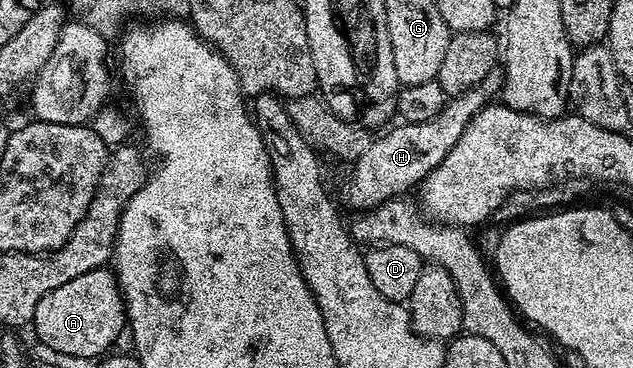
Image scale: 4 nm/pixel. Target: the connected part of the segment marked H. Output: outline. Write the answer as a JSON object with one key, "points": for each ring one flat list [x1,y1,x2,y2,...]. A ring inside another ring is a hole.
{"points":[[494,70,482,78,478,86,466,90,460,96,453,96,448,105,430,122,414,122,413,124,397,123,397,128,389,127,385,136,377,135,372,141,370,150,362,154,351,165,352,177,348,180,348,189,344,196,348,204,355,210,377,208,388,200,394,200,405,195,407,188,415,189,431,172,446,158,446,154,454,148,454,142,462,138,462,130,493,99,492,96,501,91,504,86,503,71]]}

